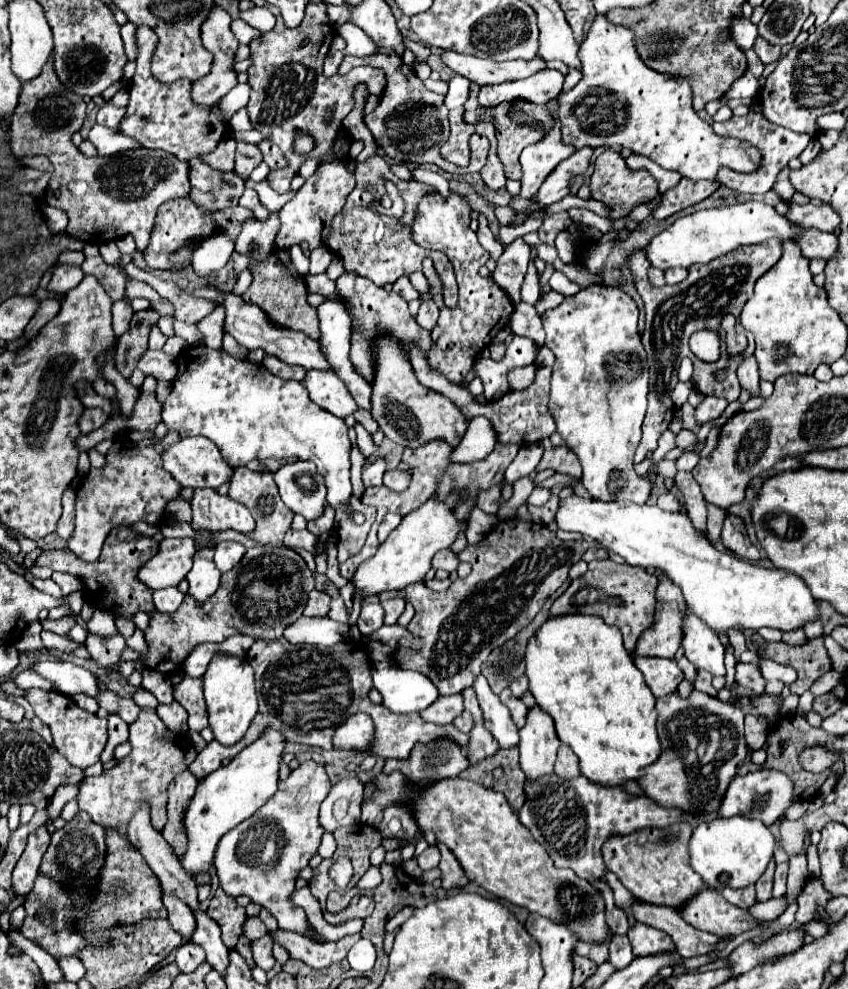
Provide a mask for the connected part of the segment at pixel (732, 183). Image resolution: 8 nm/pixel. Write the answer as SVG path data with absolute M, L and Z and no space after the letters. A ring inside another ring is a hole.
M748 112L746 116L732 116L728 122L722 122L722 124L716 124L716 122L714 122L712 128L714 128L714 132L716 132L718 136L742 138L742 140L754 144L756 148L760 148L760 152L762 152L762 164L760 164L760 168L758 168L756 172L740 174L740 172L722 168L722 170L718 172L718 176L716 176L716 180L718 180L720 184L724 184L724 186L728 186L728 188L732 188L732 190L736 190L736 192L748 192L748 194L766 194L766 192L772 188L772 184L774 184L778 172L780 172L782 168L786 168L788 160L790 160L790 158L798 158L800 152L802 152L802 150L808 146L808 142L812 140L808 134L798 134L798 132L792 132L792 130L788 130L788 128L782 128L782 126L772 124L762 112Z

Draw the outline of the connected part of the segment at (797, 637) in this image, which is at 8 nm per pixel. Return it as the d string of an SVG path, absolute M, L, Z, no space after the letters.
M794 630L794 632L784 632L784 642L790 646L800 646L800 644L806 644L808 638L804 630Z

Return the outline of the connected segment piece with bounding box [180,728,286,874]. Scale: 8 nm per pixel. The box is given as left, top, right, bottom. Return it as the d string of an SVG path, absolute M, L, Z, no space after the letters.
M266 728L264 734L248 744L238 756L234 756L228 766L220 766L198 784L184 818L184 828L188 834L188 854L180 862L186 872L198 874L202 870L210 870L220 838L230 828L252 816L276 792L284 746L284 734L276 732L276 728Z

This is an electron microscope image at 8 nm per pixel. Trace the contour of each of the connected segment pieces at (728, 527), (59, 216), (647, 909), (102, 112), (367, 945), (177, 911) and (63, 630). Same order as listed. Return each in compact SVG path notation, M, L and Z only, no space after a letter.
M736 516L726 518L724 528L722 528L722 544L728 550L732 550L736 556L740 556L748 562L762 560L762 552L748 540L744 522L740 522L740 518L736 518Z
M44 206L44 214L46 214L46 220L48 220L48 226L54 230L54 232L64 232L66 226L68 226L68 216L64 210L60 208L52 208L52 206Z
M636 902L632 906L634 916L638 922L648 924L652 928L658 928L666 932L674 944L676 952L682 958L692 958L700 954L710 954L716 950L716 946L722 942L722 936L710 934L710 932L700 932L692 928L676 910L666 908L666 906L652 906L652 904L642 904Z
M104 104L100 110L98 110L98 124L104 124L112 130L116 130L116 126L120 124L120 120L124 118L124 112L126 112L126 106L114 106L114 104Z
M360 938L352 950L348 952L348 962L350 966L356 970L356 972L368 972L374 968L374 962L376 962L376 950L374 950L374 944L370 940L364 940Z
M162 890L162 902L168 910L168 920L172 922L176 932L180 932L184 938L190 938L196 928L196 918L192 916L192 910L178 896L172 896L172 892Z
M60 618L60 620L44 620L40 622L44 630L56 632L56 634L68 634L72 630L72 618Z

